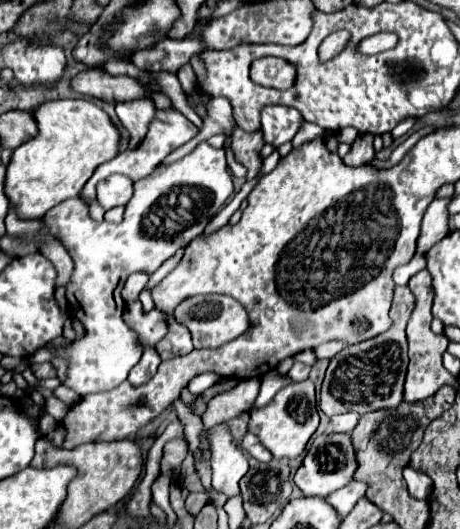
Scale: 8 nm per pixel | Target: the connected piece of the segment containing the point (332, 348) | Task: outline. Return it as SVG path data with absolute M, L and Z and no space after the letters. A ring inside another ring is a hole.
M329 341L329 343L323 343L323 345L319 345L317 349L315 349L315 353L317 353L317 359L323 359L323 357L335 357L339 351L343 351L345 349L345 345L341 343L341 341Z

